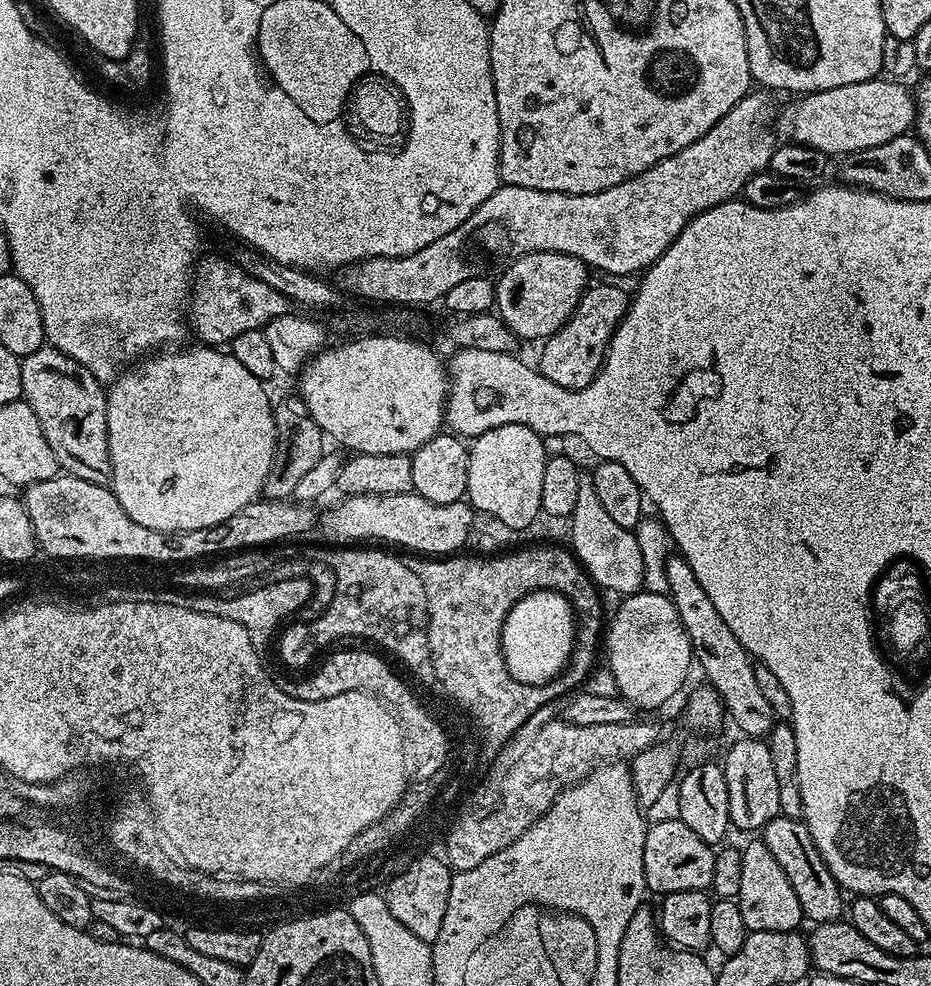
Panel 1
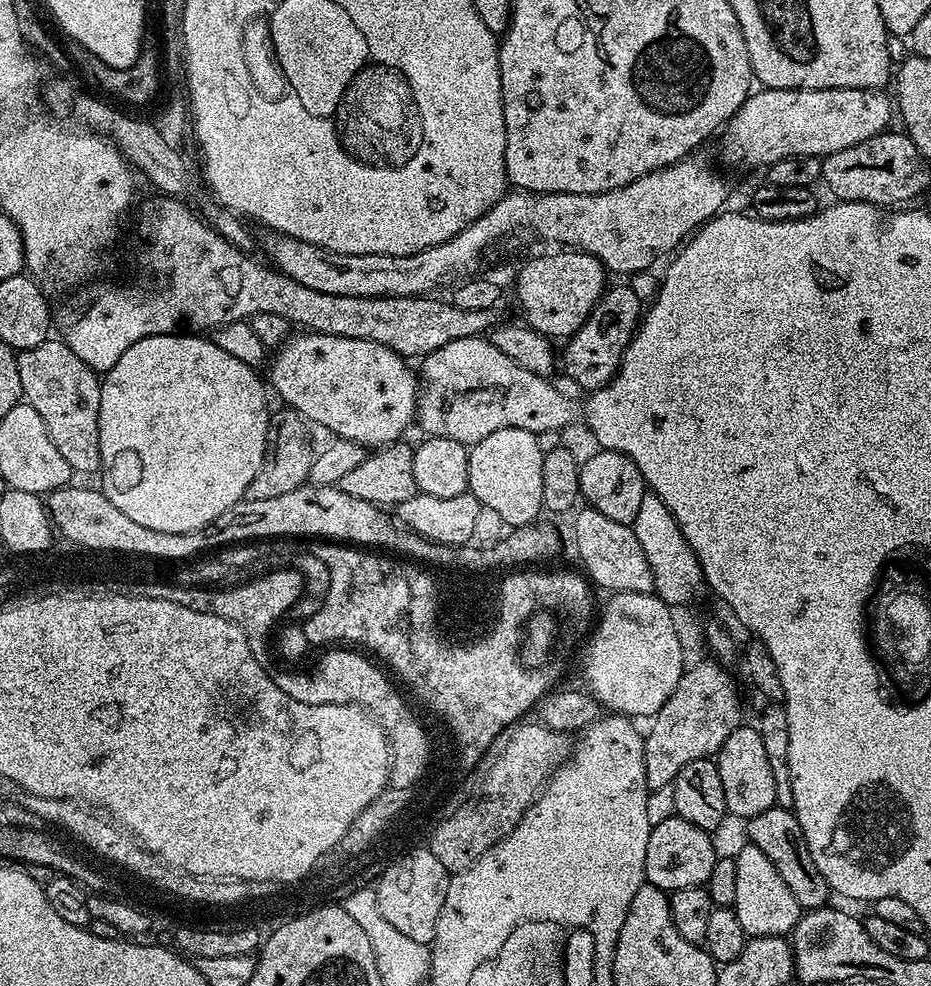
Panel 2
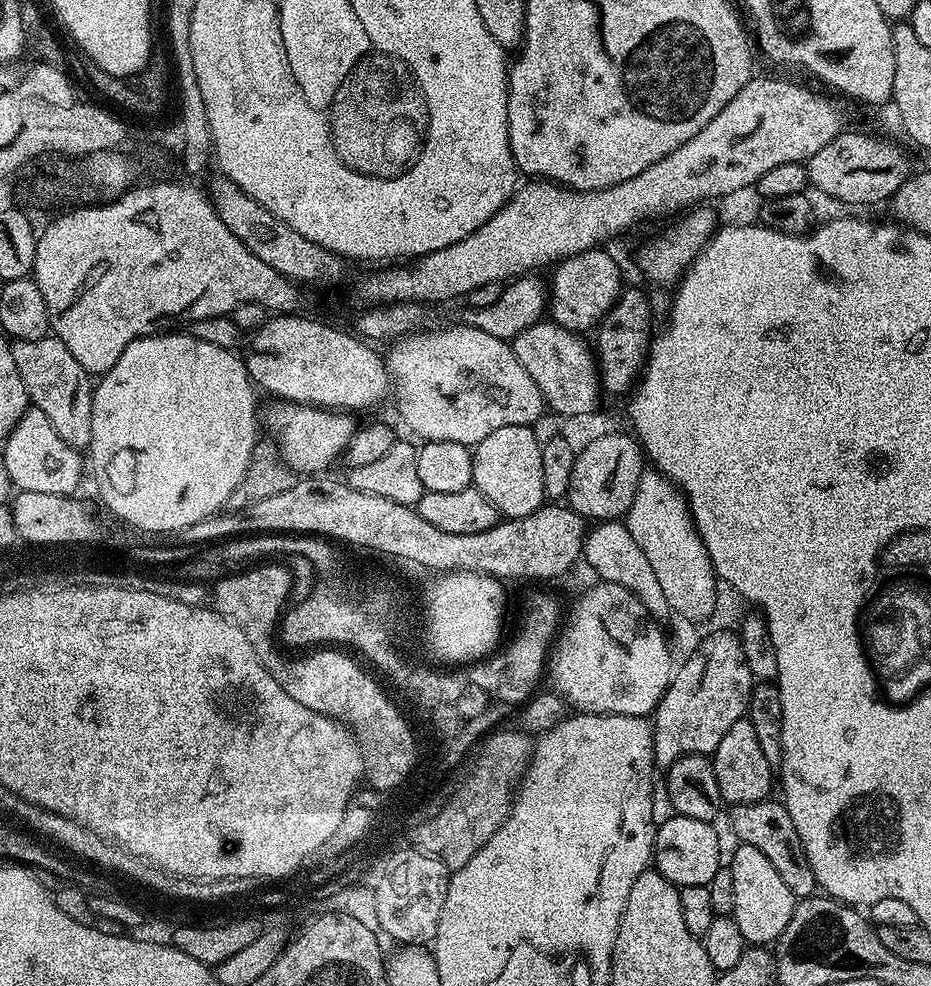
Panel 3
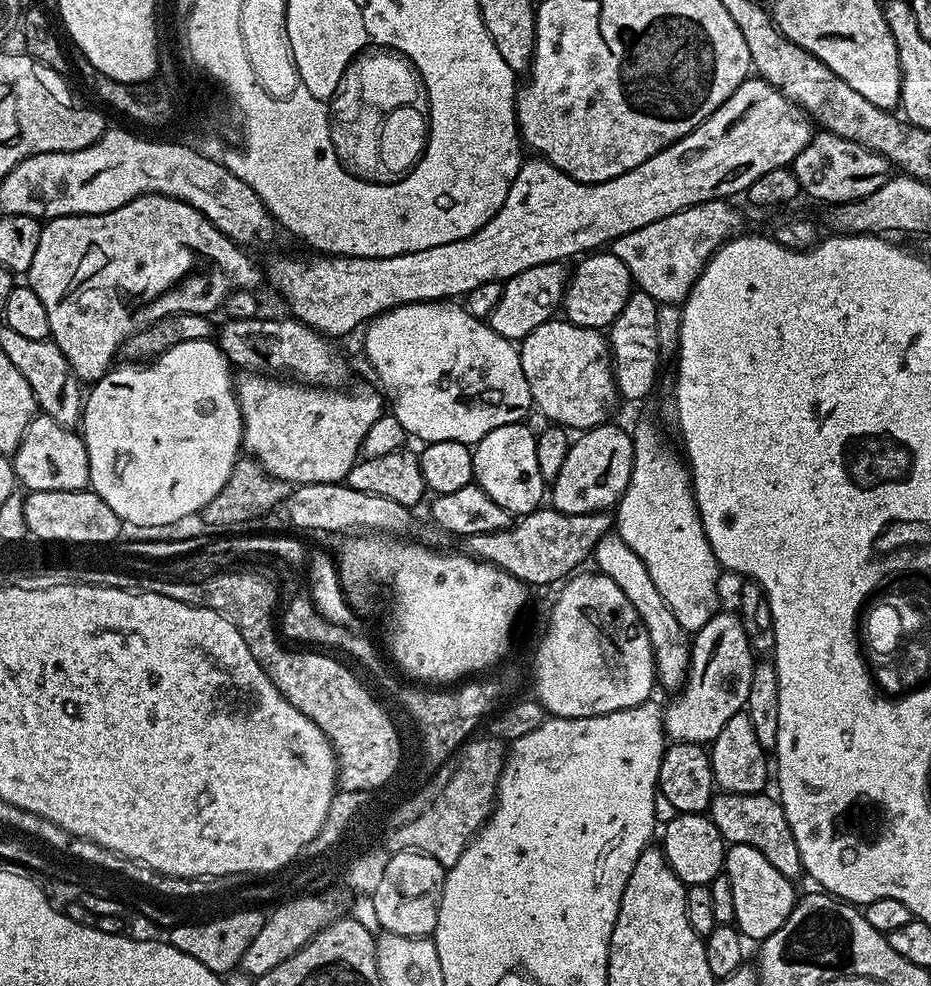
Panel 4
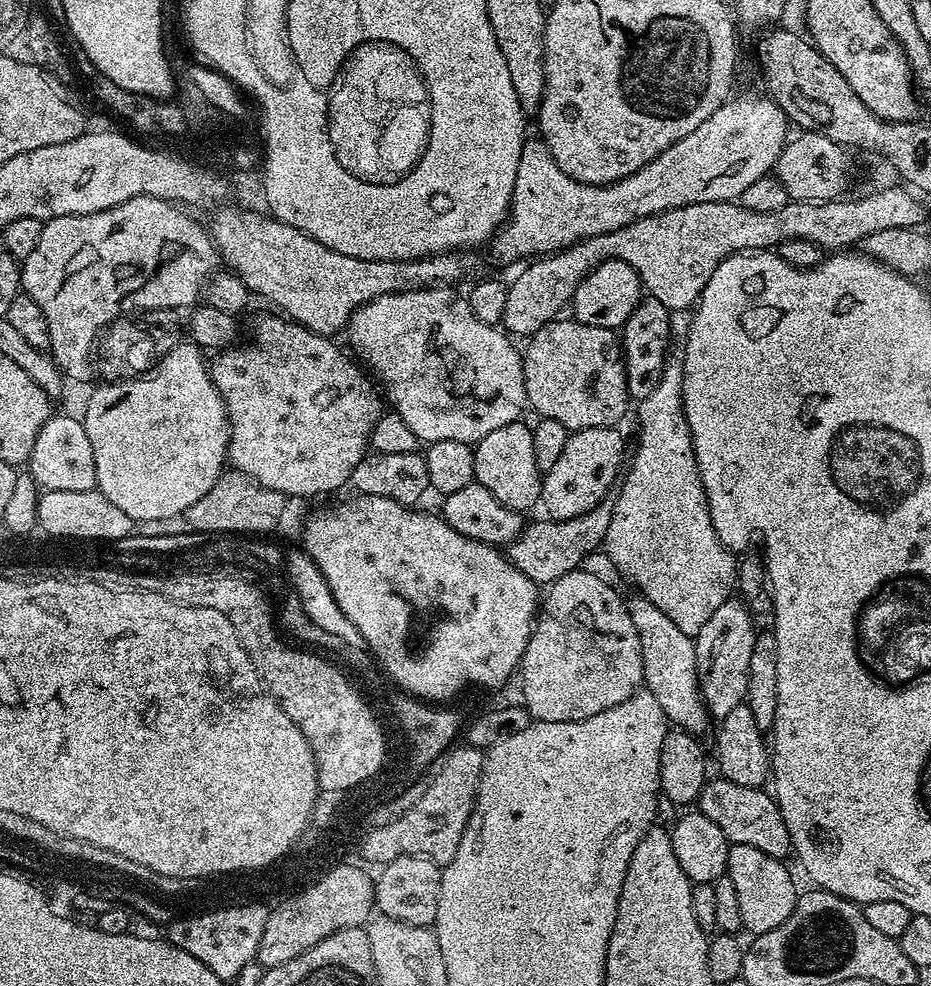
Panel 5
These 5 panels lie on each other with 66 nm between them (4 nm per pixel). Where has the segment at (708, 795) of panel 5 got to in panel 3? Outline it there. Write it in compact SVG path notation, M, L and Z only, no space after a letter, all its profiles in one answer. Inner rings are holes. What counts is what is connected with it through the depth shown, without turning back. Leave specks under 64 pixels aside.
M769 798L753 804L731 805L732 832L739 843L754 846L770 858L770 863L778 870L782 882L790 886L792 893L798 898L811 896L817 891L818 885L814 878L814 870L810 870L810 858L806 858L806 850L802 846L802 838L798 838L798 830L779 799Z

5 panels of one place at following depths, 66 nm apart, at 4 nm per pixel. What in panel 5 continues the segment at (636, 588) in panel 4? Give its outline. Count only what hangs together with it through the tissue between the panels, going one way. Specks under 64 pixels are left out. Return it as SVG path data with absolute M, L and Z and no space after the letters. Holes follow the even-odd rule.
M629 595L626 601L634 627L638 630L638 641L641 642L643 687L654 694L669 725L681 732L688 732L691 736L703 737L703 732L708 728L710 713L704 705L704 699L700 697L696 641L689 633L678 630L678 626L674 626L674 622L670 622L670 618L666 618L666 614L658 610L658 606L654 606L654 602L650 602L647 596L635 595Z

